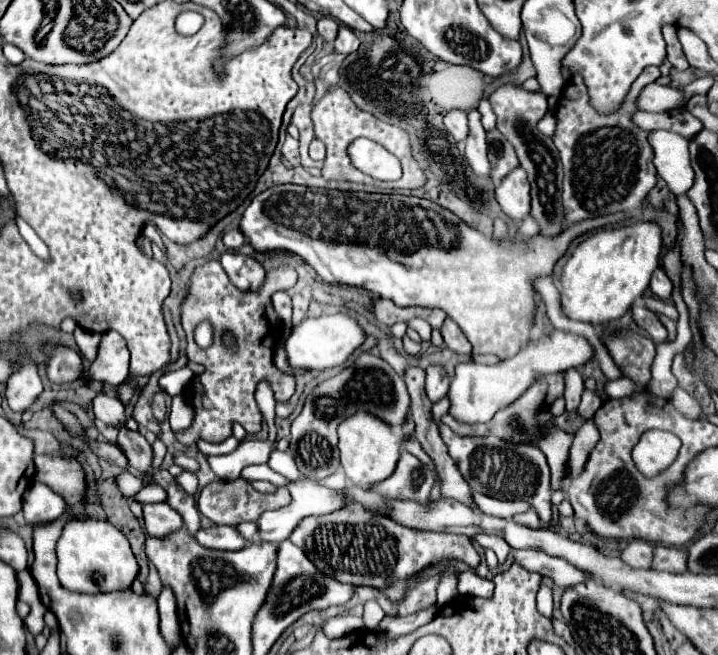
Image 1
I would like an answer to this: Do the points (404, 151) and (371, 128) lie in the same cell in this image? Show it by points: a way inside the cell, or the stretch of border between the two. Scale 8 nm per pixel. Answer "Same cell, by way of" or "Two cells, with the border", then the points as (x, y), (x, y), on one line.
Same cell, by way of (392, 141)

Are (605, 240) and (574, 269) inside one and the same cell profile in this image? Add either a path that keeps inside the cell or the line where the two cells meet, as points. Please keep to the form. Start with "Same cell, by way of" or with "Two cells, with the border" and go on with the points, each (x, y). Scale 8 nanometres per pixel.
Same cell, by way of (592, 242), (573, 267)

